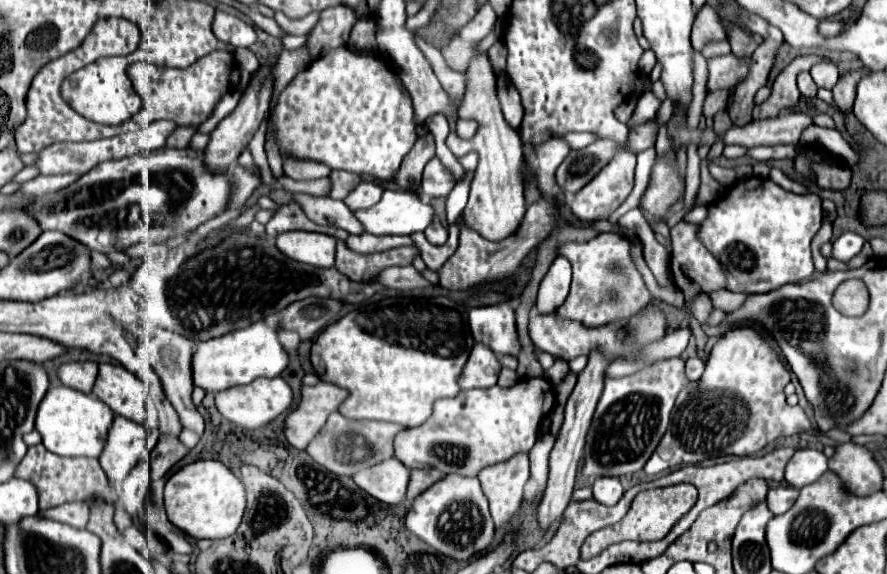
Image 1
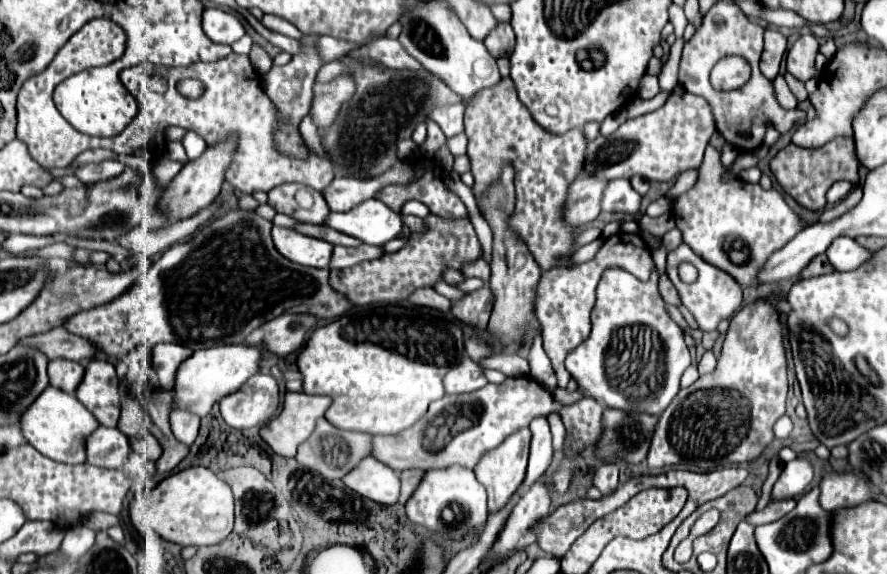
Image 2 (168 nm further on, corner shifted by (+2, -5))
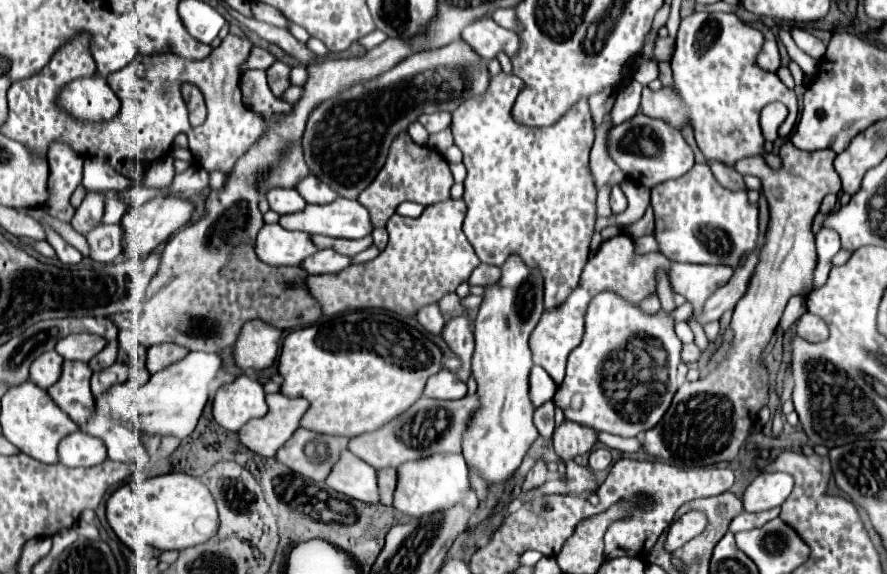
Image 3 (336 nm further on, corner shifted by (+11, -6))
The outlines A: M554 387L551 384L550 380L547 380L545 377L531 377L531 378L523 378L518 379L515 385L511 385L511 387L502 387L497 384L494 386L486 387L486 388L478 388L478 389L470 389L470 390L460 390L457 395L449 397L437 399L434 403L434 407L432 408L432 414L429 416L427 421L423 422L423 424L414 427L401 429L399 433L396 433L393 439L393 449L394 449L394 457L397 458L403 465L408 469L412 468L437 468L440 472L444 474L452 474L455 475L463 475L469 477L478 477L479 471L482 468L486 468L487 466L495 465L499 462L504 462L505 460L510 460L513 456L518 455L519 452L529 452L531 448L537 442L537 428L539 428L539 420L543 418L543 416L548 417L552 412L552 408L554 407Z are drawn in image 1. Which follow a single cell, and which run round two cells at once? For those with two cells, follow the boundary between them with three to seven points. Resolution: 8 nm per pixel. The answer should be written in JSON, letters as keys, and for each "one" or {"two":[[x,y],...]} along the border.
{"A":"one"}

